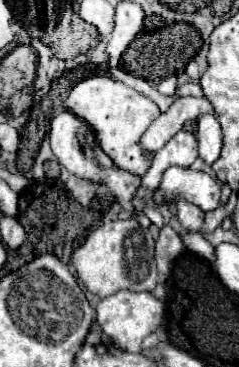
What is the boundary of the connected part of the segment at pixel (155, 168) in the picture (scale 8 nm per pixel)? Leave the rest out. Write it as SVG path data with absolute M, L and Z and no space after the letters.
M179 130L153 158L151 168L143 176L143 186L153 190L161 184L163 172L169 166L183 166L189 168L197 160L197 138L193 132Z

